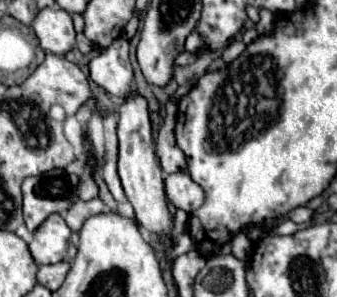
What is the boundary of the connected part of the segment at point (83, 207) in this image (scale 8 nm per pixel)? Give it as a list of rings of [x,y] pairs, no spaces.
[[[97,197],[97,199],[91,199],[91,201],[77,201],[73,203],[73,207],[65,213],[65,221],[69,225],[69,229],[73,233],[79,233],[83,223],[93,217],[93,215],[101,215],[101,213],[107,213],[109,209],[105,207],[105,203]]]

